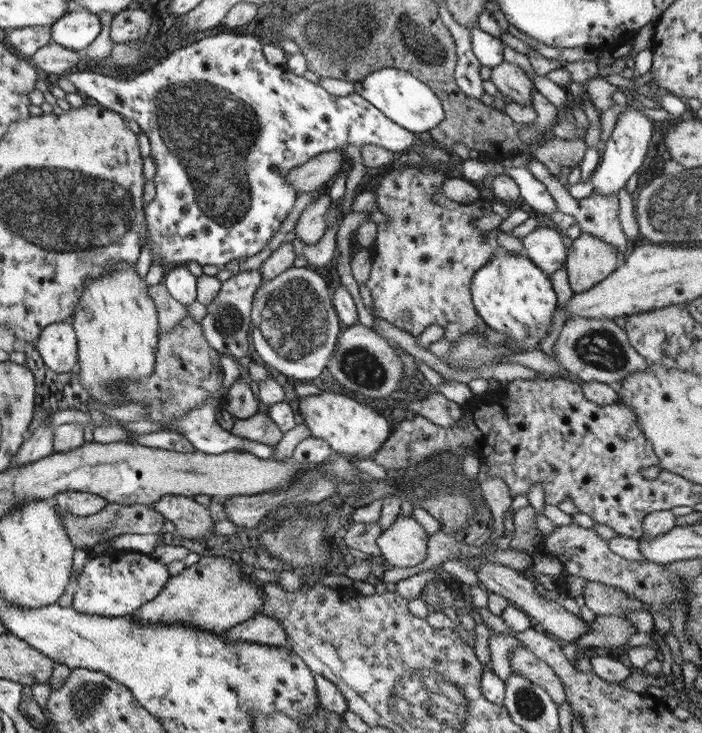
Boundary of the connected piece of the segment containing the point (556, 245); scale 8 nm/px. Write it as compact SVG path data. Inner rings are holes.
M538 227L536 230L521 236L524 248L528 251L527 257L549 276L554 274L559 268L562 268L567 260L563 239L564 236L557 228L552 229L550 227Z

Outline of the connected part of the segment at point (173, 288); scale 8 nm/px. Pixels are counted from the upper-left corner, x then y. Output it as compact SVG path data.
M172 267L165 273L163 283L180 304L188 306L197 301L197 277L188 267Z

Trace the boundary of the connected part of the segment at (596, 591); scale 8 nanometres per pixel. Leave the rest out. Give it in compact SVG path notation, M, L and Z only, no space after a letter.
M588 581L583 590L585 605L595 612L596 616L624 614L628 611L644 611L649 606L628 596L621 588L601 582Z

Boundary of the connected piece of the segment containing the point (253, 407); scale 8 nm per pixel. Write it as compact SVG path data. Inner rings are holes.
M236 380L224 398L221 408L230 413L236 419L248 419L255 416L259 412L259 400L251 390L248 383L242 380Z

